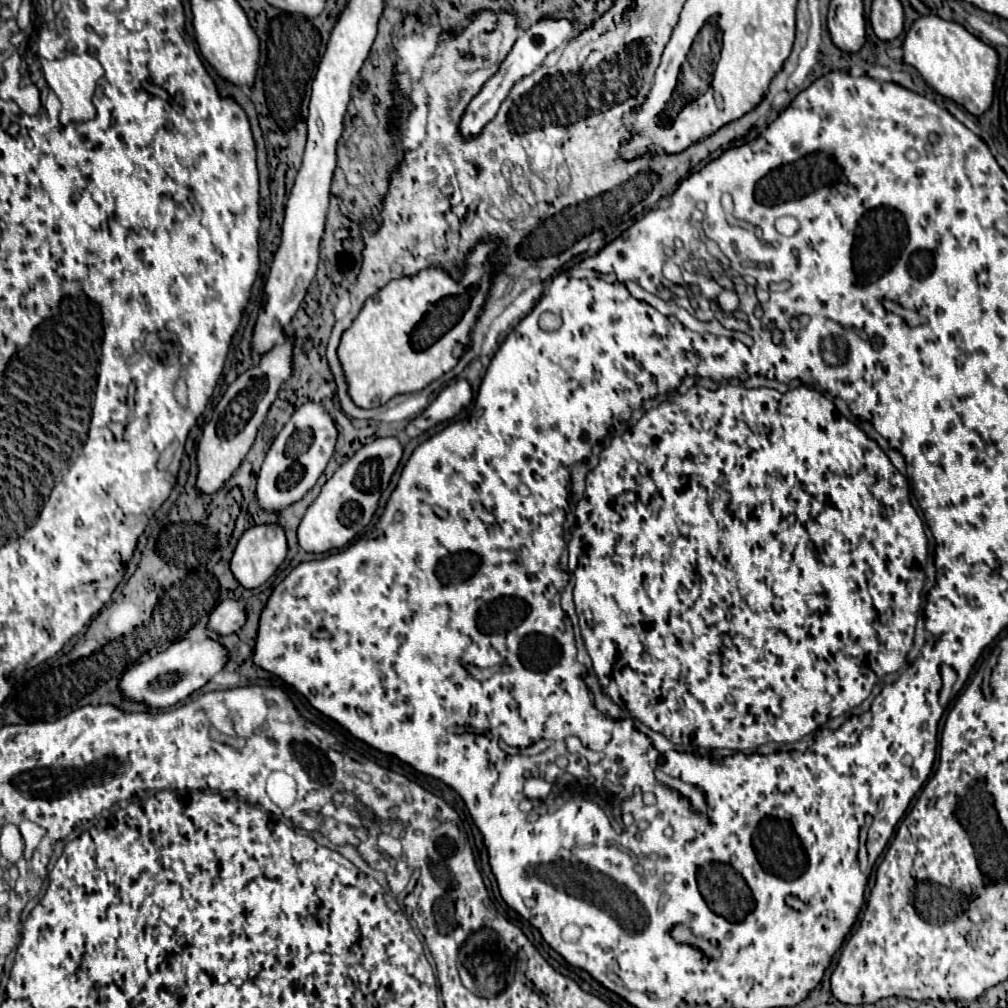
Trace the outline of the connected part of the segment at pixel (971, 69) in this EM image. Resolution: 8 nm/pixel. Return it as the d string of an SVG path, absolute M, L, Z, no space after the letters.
M921 15L907 31L901 49L901 61L915 67L935 93L955 101L957 105L963 105L975 117L989 109L999 59L993 47L971 35L963 25L945 21L937 15Z

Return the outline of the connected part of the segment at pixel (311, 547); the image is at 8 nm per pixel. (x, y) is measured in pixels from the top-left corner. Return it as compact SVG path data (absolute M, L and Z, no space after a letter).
M381 437L361 447L347 463L343 463L321 487L319 497L309 505L305 517L301 519L297 531L299 545L309 553L325 553L341 549L353 541L371 523L379 505L381 487L387 489L395 469L399 467L401 453L403 449L397 437Z

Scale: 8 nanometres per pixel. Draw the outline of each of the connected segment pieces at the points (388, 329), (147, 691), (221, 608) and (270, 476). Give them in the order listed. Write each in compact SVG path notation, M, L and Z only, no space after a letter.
M497 241L477 243L477 247L469 251L469 259L465 259L469 267L461 269L461 279L445 275L441 267L427 267L417 275L389 281L377 295L365 301L365 307L361 309L353 325L343 333L337 351L349 383L349 395L359 407L379 407L395 395L421 391L431 381L439 379L457 365L459 357L469 347L473 323L477 321L477 311L481 311L481 303L489 299L489 273L485 271L485 263L489 263L489 255L493 255L493 243Z
M205 637L203 641L181 639L173 643L167 651L157 653L149 661L143 661L135 665L131 671L127 671L119 687L125 693L125 697L133 701L145 701L151 707L173 707L175 703L187 699L193 691L207 685L211 677L223 671L227 661L229 661L229 651L217 639L211 637Z
M235 599L221 601L209 617L209 627L221 635L229 635L239 631L245 625L245 609Z
M305 403L301 405L289 423L281 429L277 439L273 441L259 479L257 479L257 501L265 511L281 511L289 507L291 503L299 501L321 477L325 471L337 441L337 425L327 413L327 409L321 403Z

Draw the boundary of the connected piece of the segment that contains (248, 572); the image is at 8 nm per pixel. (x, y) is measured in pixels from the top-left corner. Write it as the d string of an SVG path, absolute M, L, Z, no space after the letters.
M255 525L247 529L239 539L231 559L231 571L245 589L255 589L263 585L277 571L277 567L285 561L285 557L287 557L285 529L281 525Z

